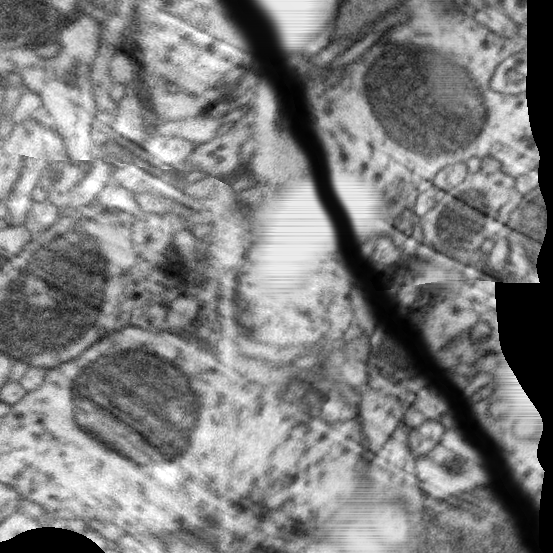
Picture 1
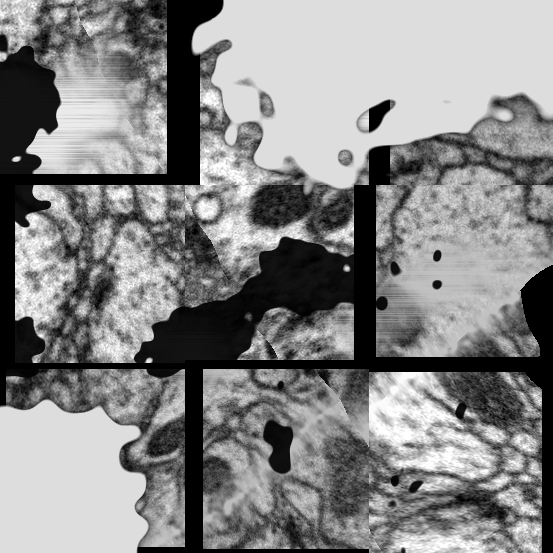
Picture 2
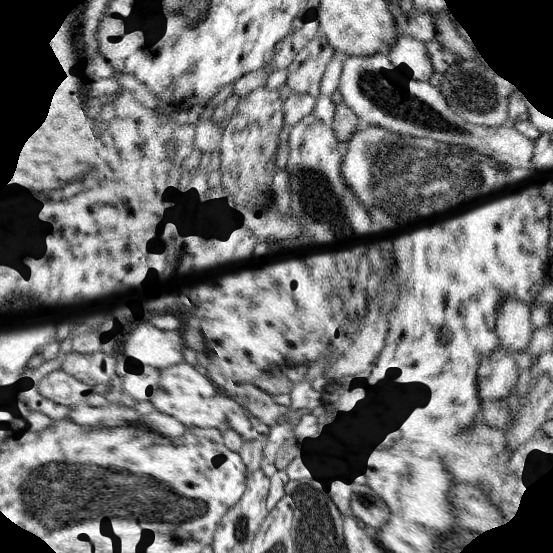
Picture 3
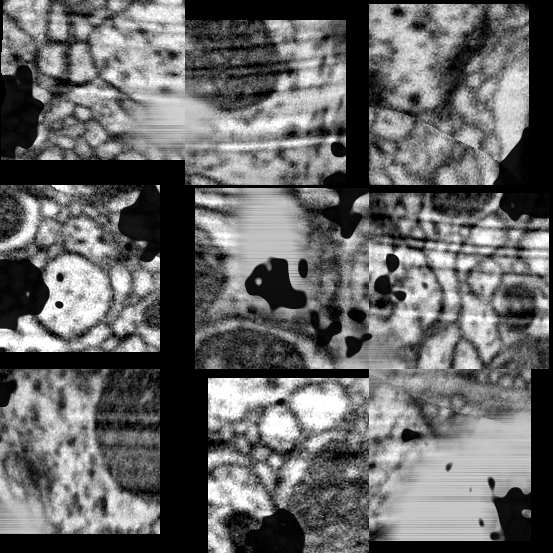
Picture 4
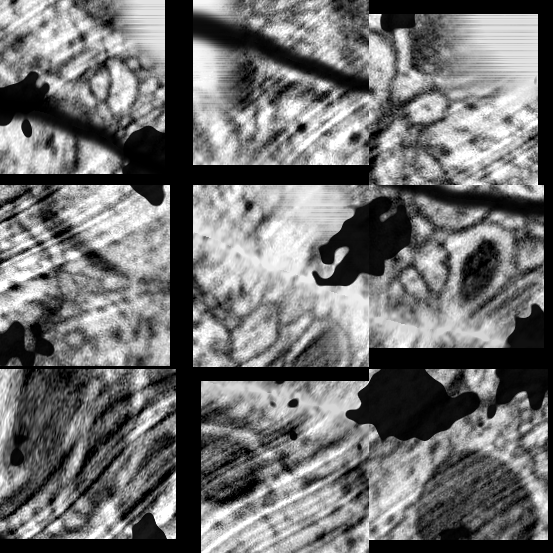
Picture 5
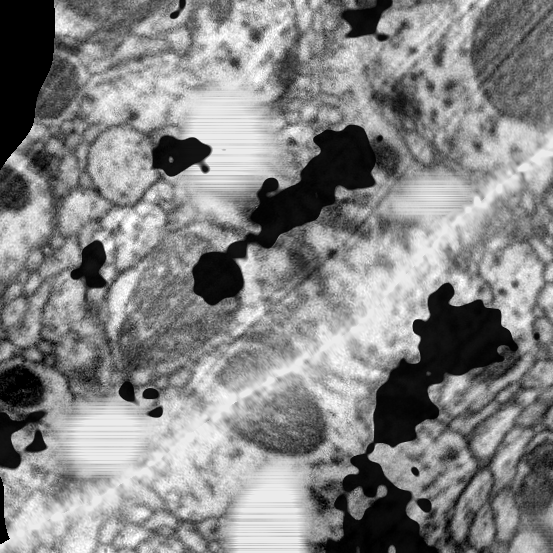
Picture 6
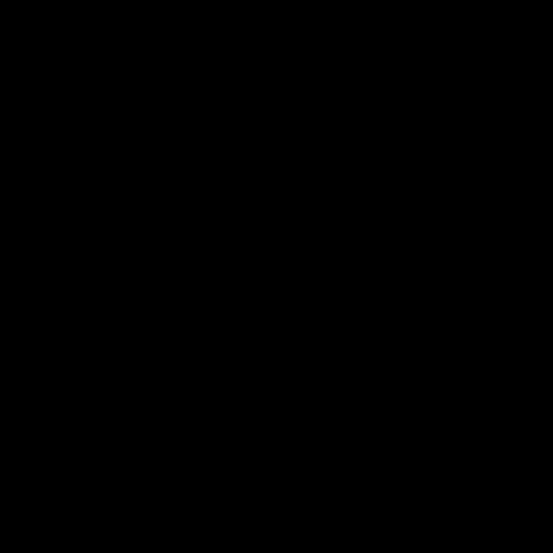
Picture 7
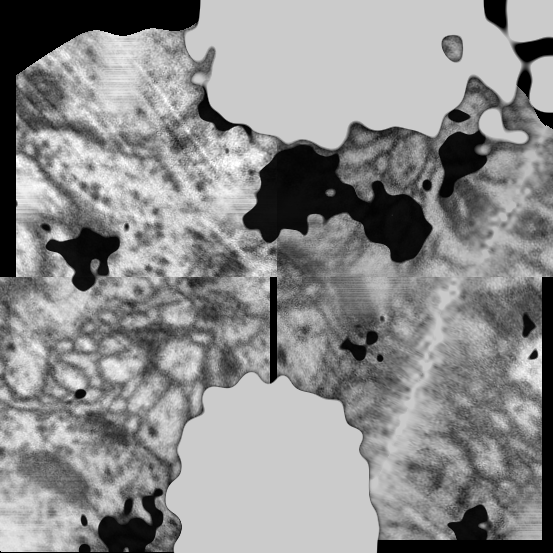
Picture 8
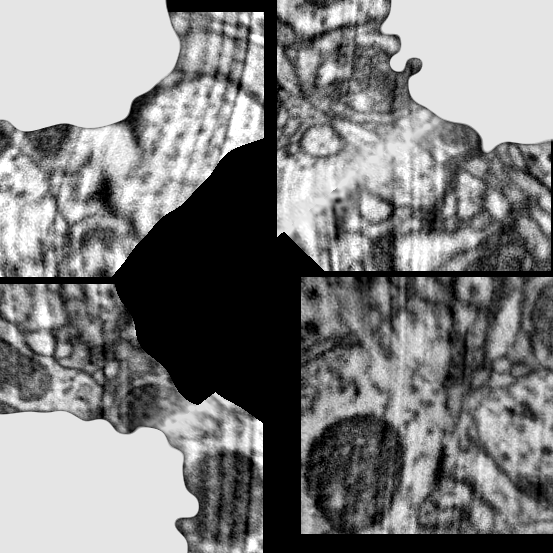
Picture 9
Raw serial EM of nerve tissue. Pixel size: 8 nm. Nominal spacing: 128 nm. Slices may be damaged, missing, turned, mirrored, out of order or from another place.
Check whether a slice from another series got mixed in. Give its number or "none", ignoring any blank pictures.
2

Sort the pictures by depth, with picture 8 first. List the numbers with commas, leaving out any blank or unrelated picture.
8, 3, 5, 6, 4, 1, 9

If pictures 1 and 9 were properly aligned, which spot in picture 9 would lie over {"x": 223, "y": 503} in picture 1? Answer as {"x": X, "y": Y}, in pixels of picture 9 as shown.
{"x": 369, "y": 347}

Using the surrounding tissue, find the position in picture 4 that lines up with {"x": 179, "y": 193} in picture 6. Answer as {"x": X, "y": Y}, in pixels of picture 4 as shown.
{"x": 127, "y": 329}

